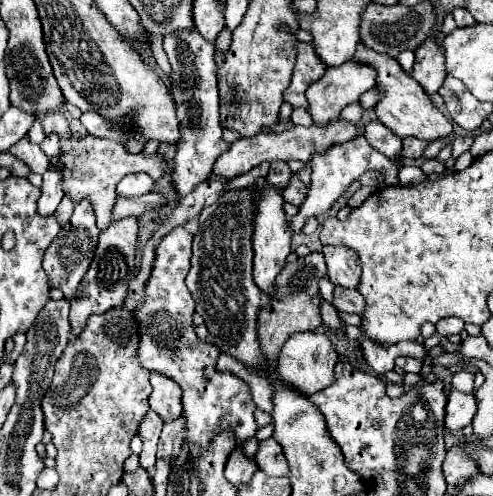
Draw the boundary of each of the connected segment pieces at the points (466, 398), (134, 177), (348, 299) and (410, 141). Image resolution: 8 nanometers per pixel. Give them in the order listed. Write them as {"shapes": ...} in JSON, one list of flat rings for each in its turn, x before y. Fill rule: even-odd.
{"shapes":[[[451,388,449,392,449,402,447,402,447,414,445,414,445,430,453,432,453,430,461,430,463,426,467,426,475,414,477,414,477,398,475,394,463,394,455,388]],[[129,174,117,184,119,196,143,196,153,188,153,180,149,174]],[[335,288,335,302,333,304,341,312,349,312,349,314,357,314,357,316,363,316,363,310,365,310,365,300,361,298,361,294,357,290]],[[403,138,401,158,419,158,425,146,427,146,427,142,423,142,423,140,417,140,417,138]]]}

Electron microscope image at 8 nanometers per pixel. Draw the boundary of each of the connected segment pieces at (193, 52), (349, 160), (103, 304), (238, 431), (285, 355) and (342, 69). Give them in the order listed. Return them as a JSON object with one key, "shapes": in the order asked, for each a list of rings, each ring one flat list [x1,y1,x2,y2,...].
{"shapes":[[[199,32,171,34,163,40,163,48,171,62,171,94,177,104,177,118,183,126,183,142,177,146,171,182,179,198,189,194,197,184,209,180,215,160,225,154,231,144,221,140,219,96,217,96,217,66,213,60,215,46]],[[363,134,357,136,357,138,353,138,353,140,349,140,349,142,329,146,325,152,313,154,313,156,311,156,311,170,313,170,313,174,311,174,311,188,309,188,309,192,307,192,307,198,305,198,303,206,299,206,299,214,291,220,291,230,293,230,293,232,299,232,309,216,317,216,317,214,329,210,331,204,345,192,345,188,347,188,351,182,355,182,365,170,385,170,385,184,381,188,385,188,385,186,395,186,395,184,399,182,399,180,397,180,397,168,395,168,395,164,393,164,387,156,379,154,377,150,373,150,373,146,367,142,367,138,365,138]],[[125,218,123,222,109,224,107,230,99,236,99,246,95,252,95,258,79,282,79,292,69,300,71,304,71,334,77,338,91,314,105,314,107,310,123,306,123,300,127,296,127,286,131,278,135,276,135,242,137,242,137,218]],[[177,226,163,236,155,250,151,276,143,290,143,300,141,306,135,310,135,322,139,330,137,360,149,372,159,372,181,386,183,418,187,424,187,432,183,438,185,444,209,448,217,434,231,430,235,436,235,444,241,450,243,444,251,440,257,432,257,424,253,418,255,402,243,378,235,376,233,372,223,374,217,370,217,358,221,350,215,344,199,342,195,334,195,326,191,320,195,312,195,302,185,286,185,276,191,260,191,242,193,234,187,232,185,226]],[[321,328,313,330,313,332,295,332,281,348,277,374,287,384,301,390,303,394,315,394,317,390,323,390,335,382,335,364,337,362,339,362,339,354,335,352,333,342,327,338,327,334]],[[351,60,351,62,345,62,341,66,335,66,335,68,327,68,323,78,315,84,309,86,307,90,307,100,309,100,309,112,313,116,313,122,317,126,325,126,329,124,331,120,339,118,341,110,351,104,351,102,357,102,359,96,371,88,377,86,377,74,371,66,363,64,363,62,357,62,357,60]]]}

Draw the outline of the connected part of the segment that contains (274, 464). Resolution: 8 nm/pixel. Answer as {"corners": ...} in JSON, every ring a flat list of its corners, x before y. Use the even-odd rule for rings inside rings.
{"corners":[[273,438,263,440,259,444,257,462,259,462,259,468,269,476,289,476,289,466,283,456,283,450]]}

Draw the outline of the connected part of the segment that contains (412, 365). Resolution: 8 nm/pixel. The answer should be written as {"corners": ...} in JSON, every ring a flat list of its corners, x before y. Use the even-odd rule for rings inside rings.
{"corners":[[397,358,395,360,395,366,397,366,399,372,415,372,415,374,421,374,423,362,421,360,415,360,415,358]]}

